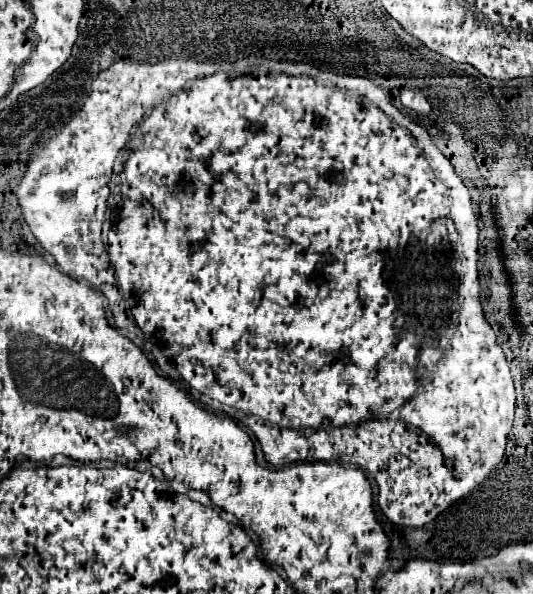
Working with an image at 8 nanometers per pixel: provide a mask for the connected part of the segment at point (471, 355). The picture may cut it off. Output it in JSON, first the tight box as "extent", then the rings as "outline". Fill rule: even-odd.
{"extent":[16,56,516,526],"outline":[[[244,56],[244,58],[240,58],[240,60],[236,60],[236,62],[232,62],[232,64],[228,64],[228,66],[222,66],[222,64],[220,64],[220,74],[216,74],[216,64],[208,64],[208,62],[196,62],[196,60],[185,60],[185,61],[184,61],[184,60],[162,60],[162,62],[158,62],[158,64],[130,64],[130,62],[114,62],[114,64],[112,64],[112,66],[110,66],[110,68],[106,68],[106,70],[102,70],[102,72],[100,72],[100,74],[98,74],[98,76],[96,76],[96,80],[94,80],[94,82],[92,82],[92,88],[90,88],[90,94],[88,94],[88,100],[86,100],[86,102],[84,102],[84,106],[82,106],[82,108],[80,108],[80,112],[76,112],[76,114],[74,114],[74,118],[72,118],[72,120],[70,120],[70,122],[68,122],[68,124],[66,124],[66,126],[64,126],[64,128],[62,128],[62,130],[60,130],[60,132],[58,132],[58,134],[54,134],[54,138],[50,138],[50,142],[48,142],[48,144],[46,144],[46,148],[44,148],[44,150],[42,150],[42,152],[40,152],[40,154],[38,154],[38,156],[36,156],[36,158],[34,158],[34,160],[32,160],[32,162],[30,162],[30,164],[28,164],[28,168],[26,168],[26,172],[24,172],[24,176],[22,176],[22,180],[20,180],[20,182],[18,182],[18,186],[16,186],[16,198],[18,198],[18,202],[20,202],[20,208],[22,208],[22,214],[24,214],[24,220],[26,220],[26,222],[28,222],[28,224],[27,224],[27,226],[28,226],[28,234],[31,234],[31,237],[26,237],[26,236],[22,236],[22,252],[20,252],[20,253],[25,253],[25,254],[36,254],[36,255],[40,255],[40,256],[43,256],[43,257],[44,257],[44,259],[45,259],[45,260],[46,260],[46,262],[48,262],[48,263],[49,263],[49,264],[52,264],[52,266],[56,266],[56,264],[58,264],[58,266],[60,266],[60,269],[59,269],[59,268],[58,268],[58,270],[60,270],[60,271],[61,271],[61,270],[62,270],[62,272],[66,272],[66,274],[70,274],[70,276],[74,276],[74,278],[76,278],[76,280],[80,280],[80,281],[81,281],[81,282],[83,282],[83,281],[85,281],[85,282],[84,282],[84,283],[87,283],[87,284],[88,284],[88,285],[89,285],[89,286],[90,286],[90,287],[91,287],[91,288],[94,288],[94,290],[96,290],[96,292],[98,292],[98,294],[100,294],[100,296],[102,296],[102,300],[104,300],[104,307],[105,307],[105,308],[106,308],[106,314],[107,314],[107,319],[108,319],[108,323],[109,323],[109,325],[111,325],[111,326],[113,326],[113,327],[114,327],[114,319],[115,319],[115,317],[116,317],[116,328],[118,328],[118,330],[130,330],[130,328],[132,328],[132,326],[134,326],[134,322],[136,322],[136,326],[138,326],[138,328],[140,328],[140,330],[142,330],[142,332],[144,332],[144,336],[146,336],[146,338],[148,338],[148,340],[150,340],[150,342],[154,342],[154,344],[156,344],[156,346],[158,346],[158,348],[160,348],[160,350],[162,350],[162,354],[164,354],[164,356],[166,356],[166,358],[168,358],[168,360],[170,360],[170,362],[172,362],[172,364],[174,364],[174,368],[176,368],[176,370],[178,370],[178,372],[180,372],[180,376],[182,376],[182,378],[184,378],[184,380],[186,380],[186,382],[188,382],[188,384],[190,384],[190,388],[194,388],[194,390],[198,390],[198,392],[200,392],[200,394],[204,394],[204,396],[208,396],[208,398],[212,398],[212,400],[218,400],[218,402],[222,402],[222,404],[226,404],[226,406],[232,406],[232,408],[236,408],[236,410],[242,410],[242,412],[244,412],[244,414],[256,414],[256,416],[260,416],[260,418],[264,418],[264,420],[268,420],[268,422],[276,422],[276,424],[280,424],[280,426],[286,426],[286,428],[278,428],[278,426],[274,426],[274,428],[270,428],[270,434],[274,434],[274,438],[270,438],[270,446],[274,446],[274,450],[278,450],[278,438],[282,438],[282,442],[290,442],[290,446],[298,446],[298,450],[302,450],[302,454],[306,454],[306,446],[310,446],[310,454],[314,454],[314,460],[322,460],[322,462],[330,462],[330,460],[336,460],[336,462],[342,462],[342,464],[348,464],[348,462],[350,462],[350,464],[354,464],[354,466],[358,466],[358,468],[362,468],[362,470],[366,470],[366,472],[368,472],[368,474],[370,474],[370,476],[372,476],[372,478],[374,478],[374,480],[376,480],[376,484],[378,484],[378,492],[380,492],[380,494],[378,494],[378,506],[380,506],[380,510],[382,510],[382,514],[384,514],[384,516],[386,516],[386,518],[388,518],[388,520],[390,520],[390,522],[394,522],[394,524],[400,524],[400,526],[424,526],[424,524],[428,524],[428,522],[432,522],[432,520],[434,520],[434,518],[436,518],[436,516],[438,516],[438,514],[440,514],[440,512],[442,512],[442,510],[446,510],[446,508],[448,508],[448,506],[450,506],[450,504],[452,504],[452,502],[456,502],[456,500],[458,500],[458,498],[464,498],[464,496],[466,496],[466,494],[468,494],[468,492],[470,492],[470,490],[474,490],[474,488],[476,488],[476,486],[478,486],[478,484],[480,484],[480,482],[482,482],[482,480],[484,480],[484,478],[486,478],[486,476],[488,476],[488,474],[490,474],[490,472],[492,472],[492,470],[494,470],[494,468],[496,468],[496,466],[498,466],[498,462],[500,462],[500,460],[502,460],[502,456],[504,456],[504,448],[506,448],[506,436],[508,436],[508,432],[510,432],[510,428],[512,428],[512,420],[514,420],[514,398],[516,398],[516,394],[514,394],[514,382],[512,382],[512,374],[510,374],[510,366],[508,366],[508,362],[506,362],[506,356],[504,356],[504,352],[502,352],[502,348],[500,348],[500,346],[498,346],[498,342],[496,342],[496,332],[494,332],[494,330],[492,330],[492,326],[490,326],[490,324],[488,324],[488,322],[486,322],[486,318],[484,318],[484,310],[482,310],[482,304],[480,304],[480,282],[478,282],[478,224],[476,224],[476,214],[474,214],[474,210],[472,210],[472,212],[470,212],[470,226],[460,226],[460,228],[458,228],[458,226],[456,226],[456,224],[454,224],[454,222],[450,222],[450,196],[448,196],[448,194],[446,194],[446,186],[442,186],[442,182],[438,182],[438,178],[434,178],[434,170],[430,170],[430,162],[428,162],[428,158],[426,158],[426,154],[424,154],[424,146],[434,146],[434,142],[432,142],[432,140],[430,140],[430,136],[428,136],[428,132],[426,132],[426,130],[424,130],[424,128],[422,128],[422,126],[420,126],[420,124],[416,124],[416,120],[412,120],[412,118],[410,118],[410,116],[406,116],[406,114],[404,114],[404,116],[402,116],[402,112],[398,112],[398,110],[396,110],[396,108],[392,108],[392,106],[388,106],[388,102],[380,102],[380,88],[378,88],[378,86],[376,86],[376,84],[374,84],[374,82],[370,82],[370,80],[366,80],[366,78],[364,78],[364,77],[363,77],[363,76],[356,76],[356,75],[355,75],[355,76],[350,76],[350,75],[351,75],[351,74],[348,74],[348,75],[347,75],[347,74],[336,74],[336,72],[332,72],[332,70],[331,70],[331,72],[330,72],[330,70],[326,70],[326,71],[323,71],[323,70],[320,70],[320,69],[318,69],[318,68],[317,68],[317,67],[316,67],[316,66],[312,66],[312,64],[306,64],[306,62],[290,62],[290,60],[278,60],[278,61],[275,61],[275,60],[268,60],[268,59],[267,59],[267,58],[264,58],[264,57],[262,57],[262,58],[256,58],[256,56]],[[125,147],[126,147],[126,152],[128,152],[128,158],[126,158],[126,162],[124,162],[124,166],[122,166],[122,168],[120,168],[120,172],[118,172],[118,182],[116,182],[116,184],[115,184],[115,183],[114,183],[114,179],[115,179],[115,178],[117,178],[117,177],[116,177],[116,175],[115,175],[115,173],[114,173],[114,168],[112,168],[112,166],[114,166],[114,160],[116,160],[116,156],[118,156],[118,152],[120,152],[120,150],[123,150],[123,149],[124,149],[124,148],[125,148]],[[120,293],[122,293],[122,296],[124,296],[124,298],[126,298],[126,306],[128,306],[128,308],[130,308],[130,312],[132,312],[132,318],[134,318],[134,322],[130,322],[130,318],[128,318],[128,316],[131,316],[131,314],[130,314],[130,313],[129,313],[129,311],[128,311],[128,310],[127,310],[127,311],[126,311],[126,308],[127,308],[127,307],[126,307],[126,306],[125,306],[125,304],[124,304],[124,302],[122,302],[122,296],[120,296]],[[432,366],[434,366],[434,378],[432,378],[432,382],[428,382],[428,384],[426,384],[426,386],[422,386],[422,394],[420,394],[420,390],[418,390],[418,386],[420,386],[420,374],[422,374],[422,372],[426,372],[426,370],[430,370],[430,368],[432,368]],[[390,412],[394,412],[394,420],[392,420],[392,418],[386,418],[386,420],[370,420],[370,418],[382,418],[382,416],[388,416],[388,414],[390,414]],[[356,422],[362,422],[362,424],[358,424],[358,426],[350,426],[350,428],[336,428],[336,430],[288,430],[288,428],[318,428],[318,426],[324,426],[324,424],[330,424],[330,426],[348,426],[348,424],[356,424]]]}

